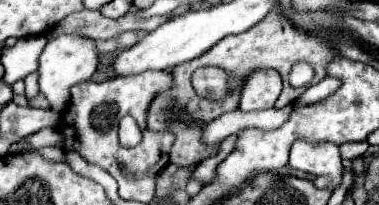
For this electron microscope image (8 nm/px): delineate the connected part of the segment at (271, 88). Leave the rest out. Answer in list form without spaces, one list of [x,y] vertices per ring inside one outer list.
[[[258,69],[250,73],[240,91],[240,111],[272,109],[282,91],[280,73],[274,69]]]

